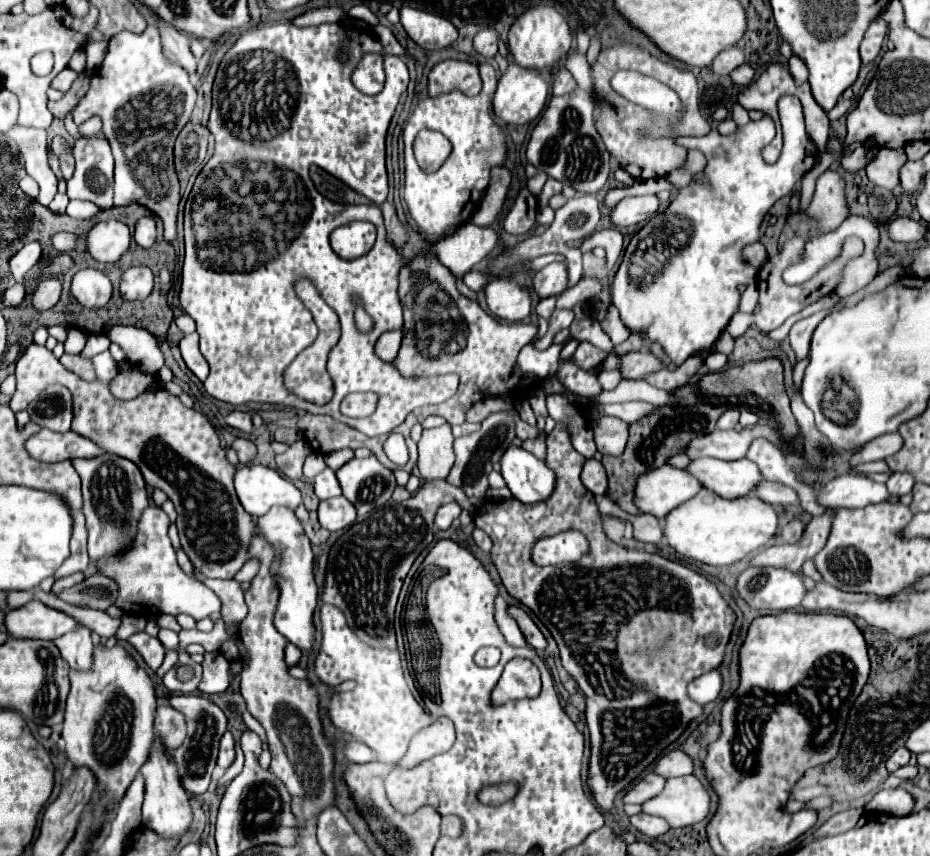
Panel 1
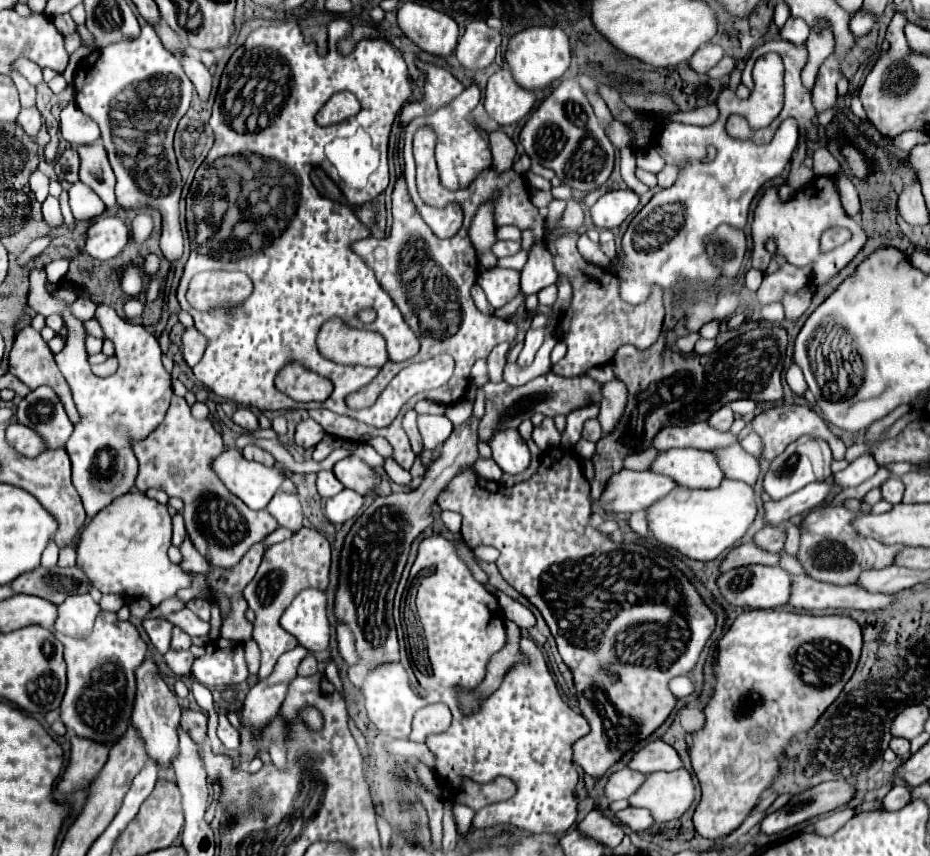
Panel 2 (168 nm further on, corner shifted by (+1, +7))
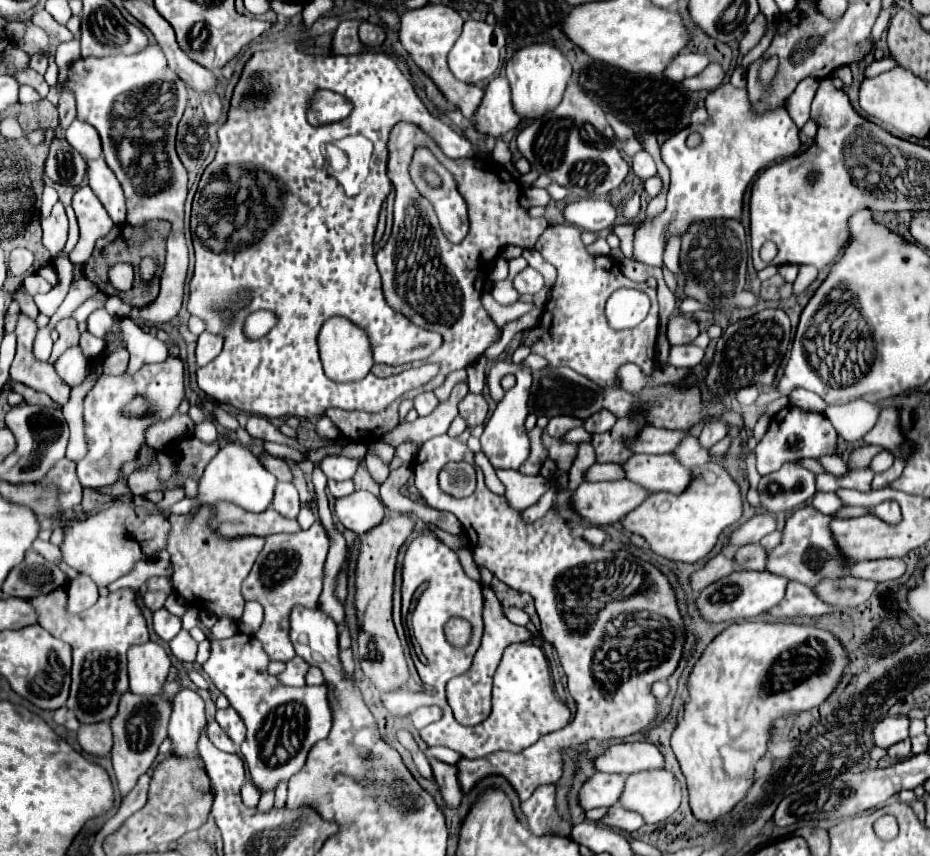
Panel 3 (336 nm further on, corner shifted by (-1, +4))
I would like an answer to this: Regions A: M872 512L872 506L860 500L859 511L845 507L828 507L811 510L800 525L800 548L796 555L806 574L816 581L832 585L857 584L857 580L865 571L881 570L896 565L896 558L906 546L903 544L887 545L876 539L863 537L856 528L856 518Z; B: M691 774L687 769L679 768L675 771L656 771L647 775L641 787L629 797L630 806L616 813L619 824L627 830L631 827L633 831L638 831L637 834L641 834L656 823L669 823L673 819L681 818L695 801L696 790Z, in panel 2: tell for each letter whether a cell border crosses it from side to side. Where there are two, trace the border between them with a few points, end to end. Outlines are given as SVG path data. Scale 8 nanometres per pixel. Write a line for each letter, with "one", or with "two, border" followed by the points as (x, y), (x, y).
A: one
B: two, border (630, 806), (644, 807), (657, 822)

